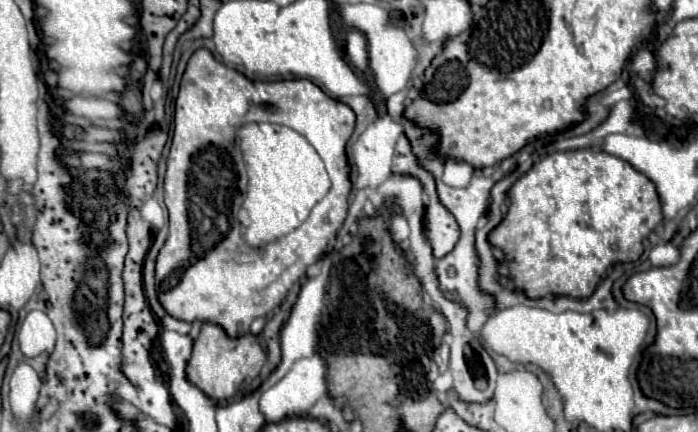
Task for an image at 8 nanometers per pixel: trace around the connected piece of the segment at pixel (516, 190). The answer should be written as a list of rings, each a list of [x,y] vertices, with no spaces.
[[[592,149],[558,151],[544,157],[510,187],[508,199],[508,211],[490,231],[488,243],[502,251],[502,263],[508,267],[514,289],[522,291],[528,299],[548,295],[568,295],[574,299],[590,297],[602,273],[606,273],[612,263],[636,261],[644,251],[642,241],[662,223],[654,183],[620,157]]]

